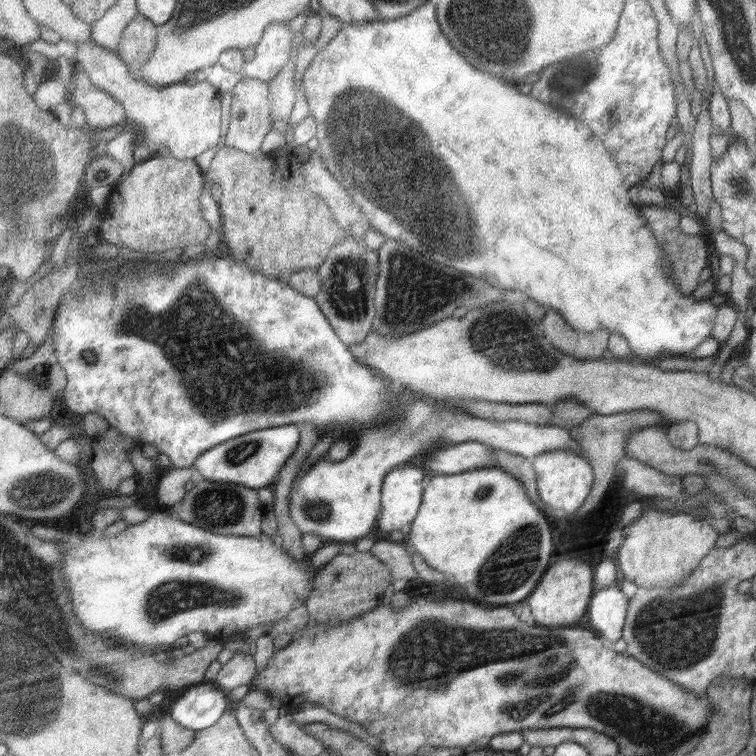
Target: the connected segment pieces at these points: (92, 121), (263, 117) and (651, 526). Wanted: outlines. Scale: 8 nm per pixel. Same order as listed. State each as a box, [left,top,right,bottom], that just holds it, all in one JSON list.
[[70,64,131,131],[225,78,274,154],[618,509,719,587]]

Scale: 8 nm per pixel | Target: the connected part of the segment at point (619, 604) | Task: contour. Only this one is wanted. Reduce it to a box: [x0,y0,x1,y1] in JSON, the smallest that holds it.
[588,584,629,642]

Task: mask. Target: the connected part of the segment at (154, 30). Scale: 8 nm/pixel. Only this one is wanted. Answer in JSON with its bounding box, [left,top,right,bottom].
[120,12,159,66]

